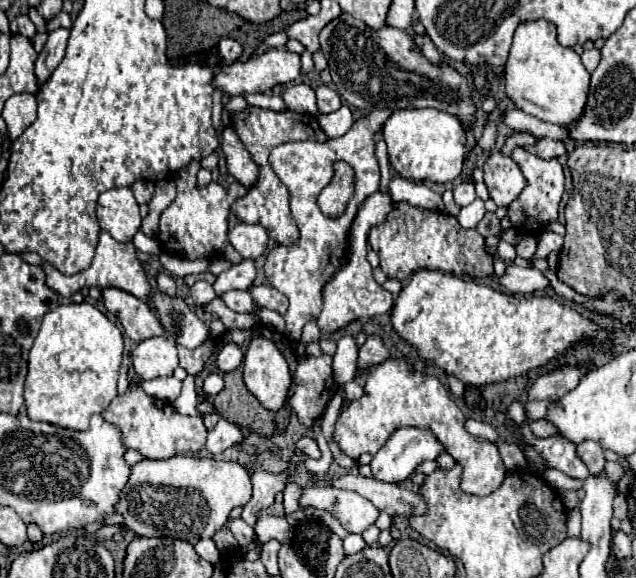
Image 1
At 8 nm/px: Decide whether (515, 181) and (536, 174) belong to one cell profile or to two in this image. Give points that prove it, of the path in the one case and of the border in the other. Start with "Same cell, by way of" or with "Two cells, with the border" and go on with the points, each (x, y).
Two cells, with the border (507, 207), (527, 187), (527, 178), (523, 175), (519, 165), (510, 156)

